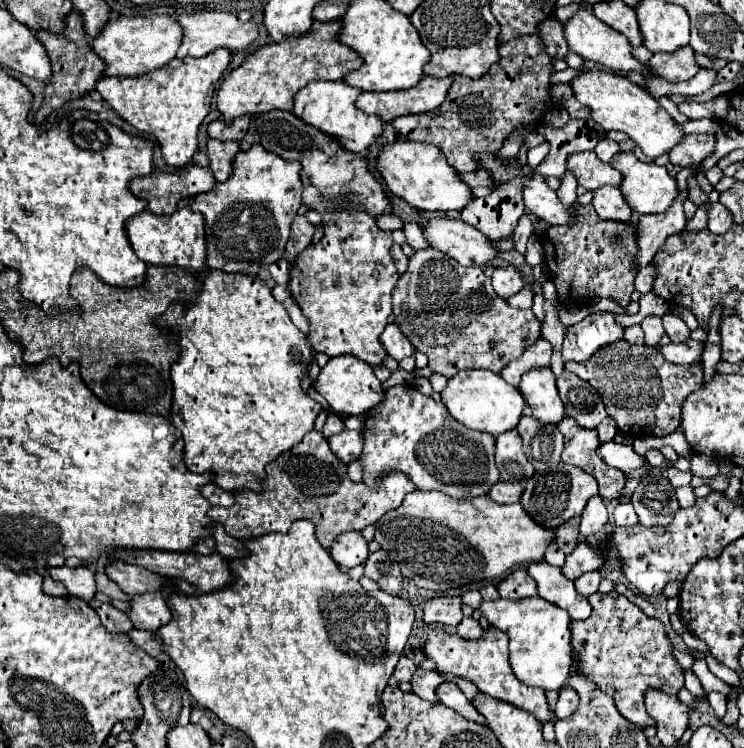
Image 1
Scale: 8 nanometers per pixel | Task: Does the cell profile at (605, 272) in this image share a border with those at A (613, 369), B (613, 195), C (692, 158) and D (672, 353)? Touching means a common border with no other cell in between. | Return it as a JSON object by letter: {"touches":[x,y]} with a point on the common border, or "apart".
{"A":"apart","B":{"touches":[608,218]},"C":"apart","D":"apart"}

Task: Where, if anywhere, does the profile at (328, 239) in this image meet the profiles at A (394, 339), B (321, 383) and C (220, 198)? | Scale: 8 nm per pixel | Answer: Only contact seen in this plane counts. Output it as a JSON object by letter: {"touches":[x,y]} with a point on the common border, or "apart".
{"A":{"touches":[380,340]},"B":{"touches":[353,356]},"C":{"touches":[301,195]}}

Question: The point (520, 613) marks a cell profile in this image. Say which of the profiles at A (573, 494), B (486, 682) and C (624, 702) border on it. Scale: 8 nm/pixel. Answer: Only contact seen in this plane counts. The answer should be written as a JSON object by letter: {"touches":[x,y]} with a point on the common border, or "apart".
{"A":"apart","B":{"touches":[509,663]},"C":{"touches":[570,645]}}

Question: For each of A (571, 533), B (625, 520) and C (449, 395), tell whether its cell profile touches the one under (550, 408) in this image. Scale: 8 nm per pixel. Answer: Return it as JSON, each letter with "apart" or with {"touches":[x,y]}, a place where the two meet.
{"A":"apart","B":"apart","C":{"touches":[523,397]}}

